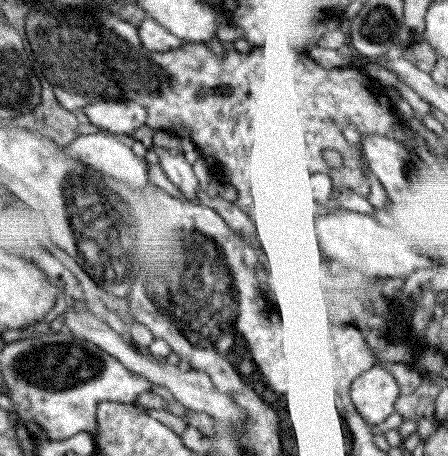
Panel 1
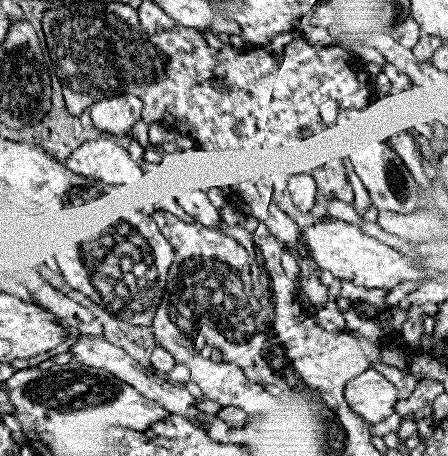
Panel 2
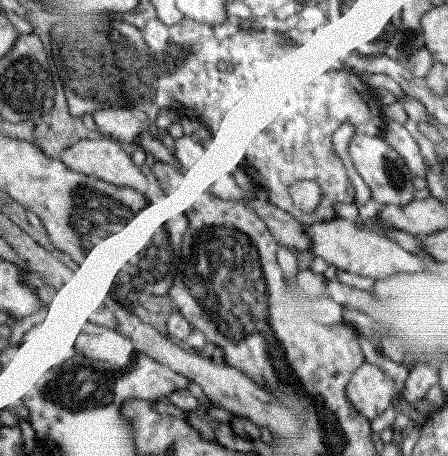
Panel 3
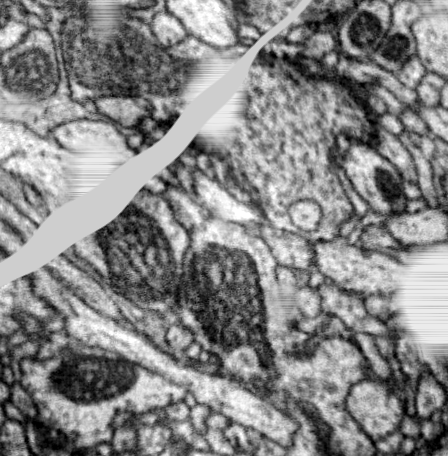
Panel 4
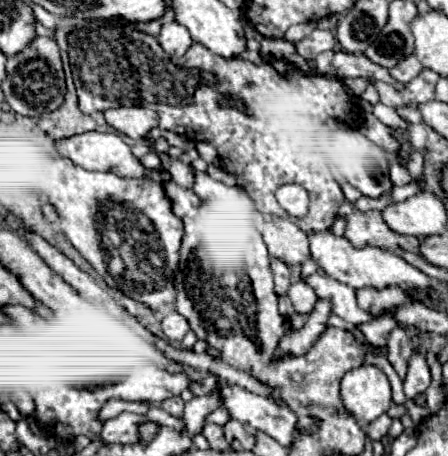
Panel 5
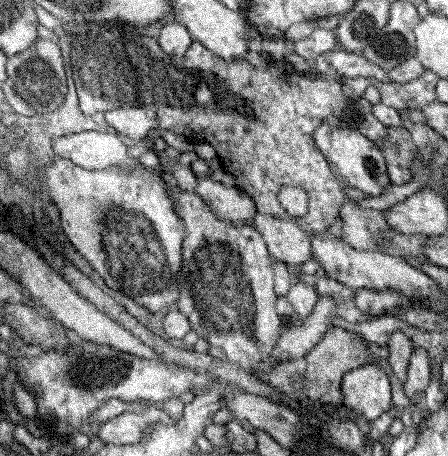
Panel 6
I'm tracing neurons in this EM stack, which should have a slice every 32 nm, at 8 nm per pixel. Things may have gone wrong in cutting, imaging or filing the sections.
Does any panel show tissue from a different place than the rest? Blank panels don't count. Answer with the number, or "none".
none

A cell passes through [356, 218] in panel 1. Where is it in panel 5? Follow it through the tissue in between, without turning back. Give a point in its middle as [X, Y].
[370, 267]

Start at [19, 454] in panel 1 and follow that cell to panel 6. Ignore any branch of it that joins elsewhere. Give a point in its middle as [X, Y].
[4, 431]

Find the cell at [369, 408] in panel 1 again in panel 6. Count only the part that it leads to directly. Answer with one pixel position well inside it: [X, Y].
[367, 390]

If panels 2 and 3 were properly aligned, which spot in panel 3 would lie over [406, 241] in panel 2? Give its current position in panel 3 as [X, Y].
[403, 232]

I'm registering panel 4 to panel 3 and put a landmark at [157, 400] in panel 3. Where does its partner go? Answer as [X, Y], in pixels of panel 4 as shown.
[152, 412]

